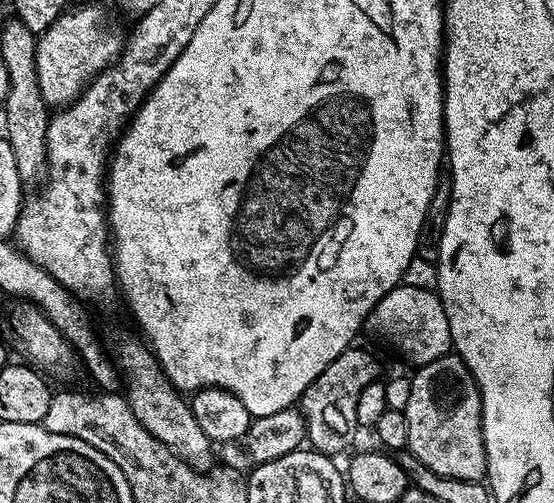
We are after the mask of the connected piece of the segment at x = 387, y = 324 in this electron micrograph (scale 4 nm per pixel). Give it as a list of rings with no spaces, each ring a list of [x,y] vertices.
[[[398,284],[371,310],[367,321],[367,328],[368,331],[373,331],[379,339],[386,340],[403,359],[410,360],[413,366],[435,362],[435,358],[443,358],[450,355],[451,352],[453,339],[451,338],[451,330],[447,326],[447,314],[443,310],[441,297],[431,288]]]

